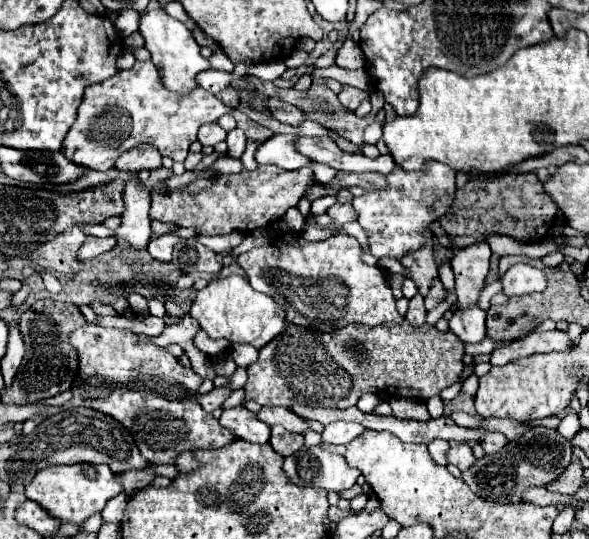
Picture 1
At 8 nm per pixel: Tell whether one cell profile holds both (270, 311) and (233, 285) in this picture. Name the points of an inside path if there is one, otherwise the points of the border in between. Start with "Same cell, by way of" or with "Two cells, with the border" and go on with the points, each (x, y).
Same cell, by way of (251, 297)

